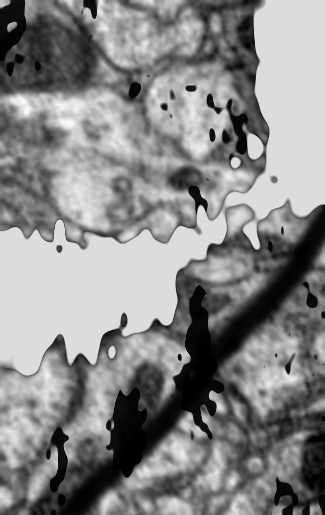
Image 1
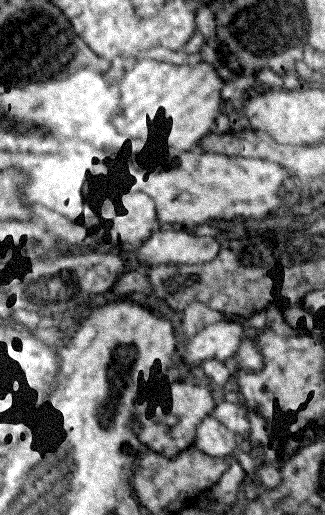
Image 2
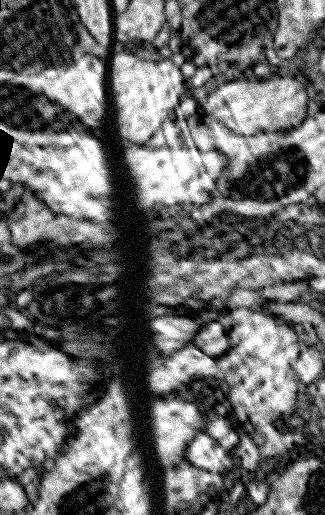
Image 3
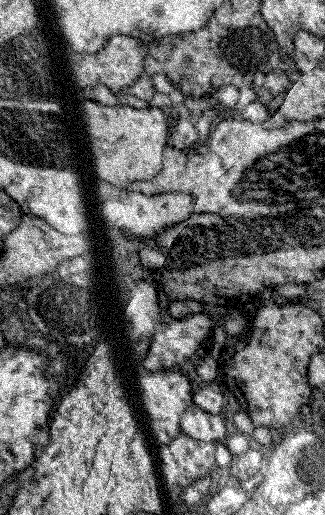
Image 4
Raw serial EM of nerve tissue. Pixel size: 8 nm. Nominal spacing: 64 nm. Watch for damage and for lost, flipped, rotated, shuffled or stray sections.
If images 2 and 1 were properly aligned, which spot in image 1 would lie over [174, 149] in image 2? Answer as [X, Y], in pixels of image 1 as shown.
[193, 163]

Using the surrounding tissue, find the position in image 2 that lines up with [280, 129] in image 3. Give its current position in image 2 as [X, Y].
[313, 140]

